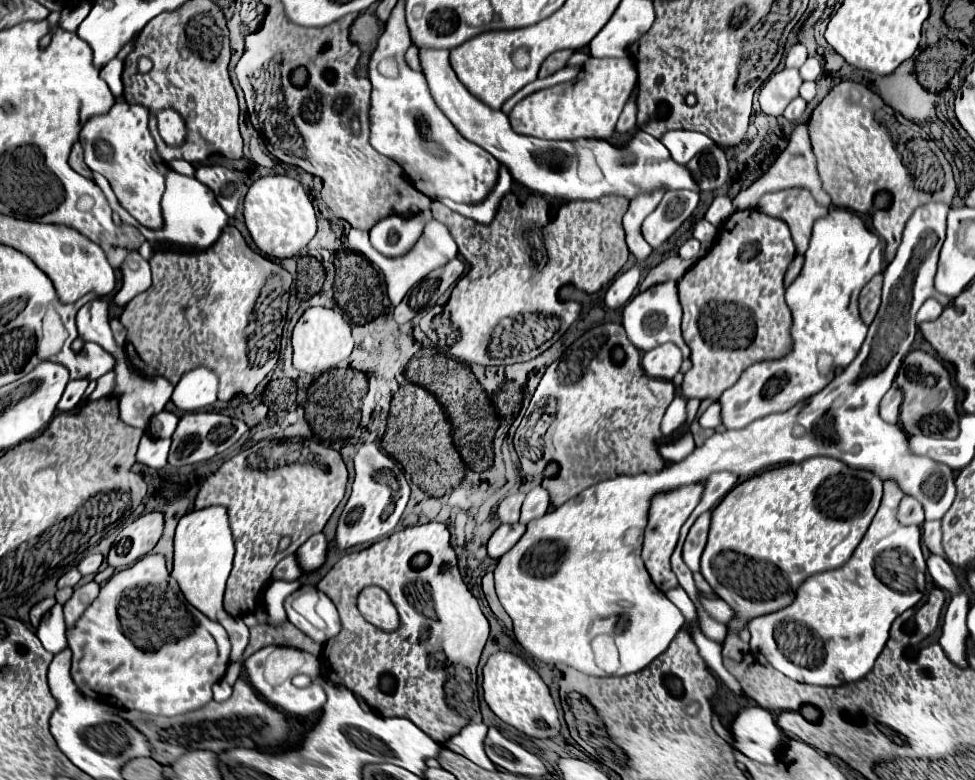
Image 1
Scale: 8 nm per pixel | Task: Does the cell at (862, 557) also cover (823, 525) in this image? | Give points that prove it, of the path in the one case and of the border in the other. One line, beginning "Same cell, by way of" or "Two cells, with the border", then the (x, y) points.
Two cells, with the border (791, 602), (795, 599), (797, 588), (809, 576), (841, 568), (851, 558), (879, 509), (883, 497), (883, 481)

